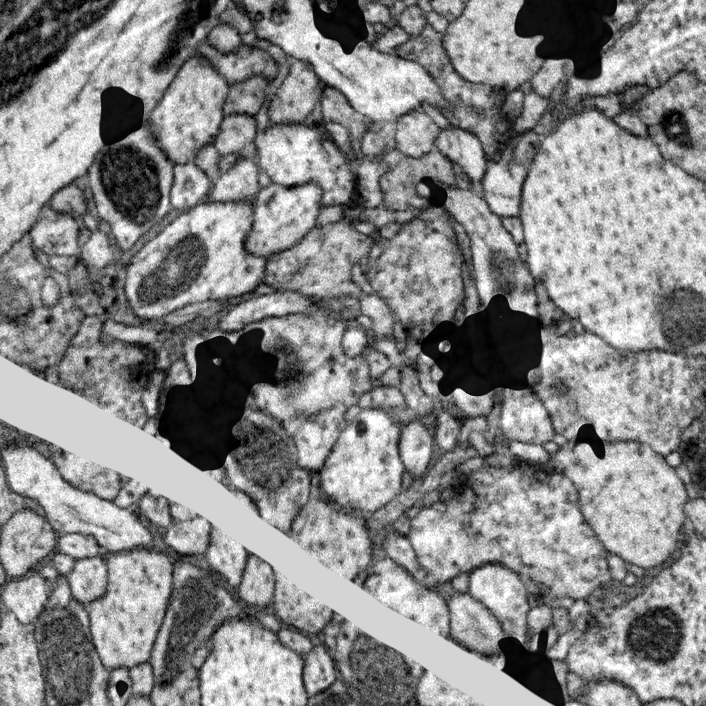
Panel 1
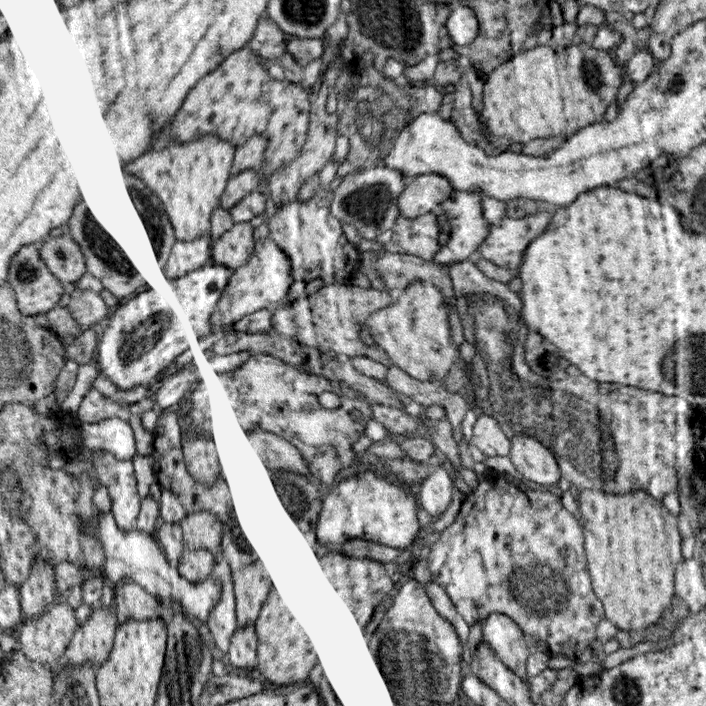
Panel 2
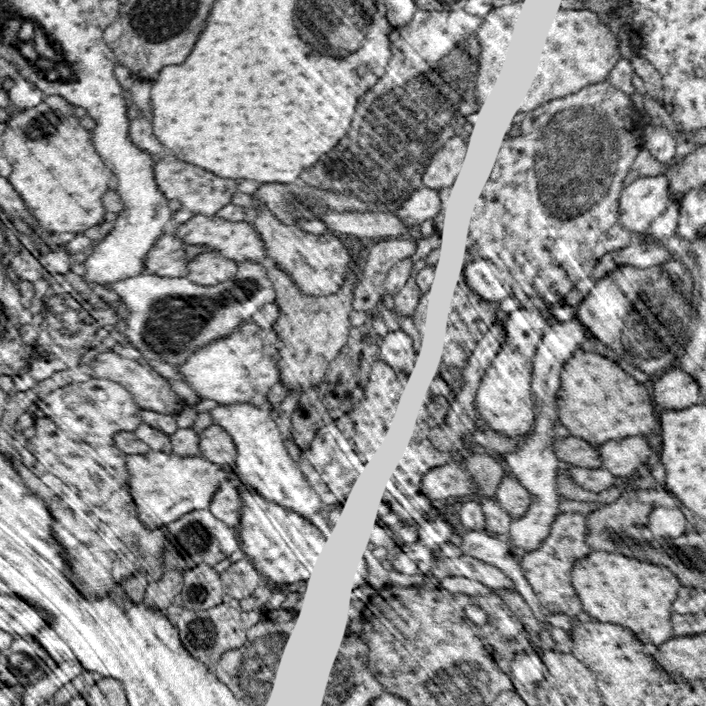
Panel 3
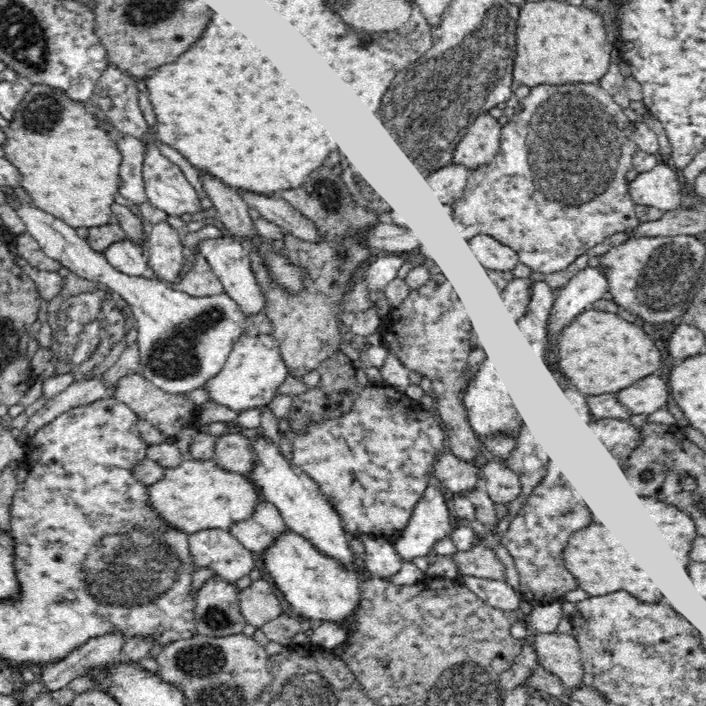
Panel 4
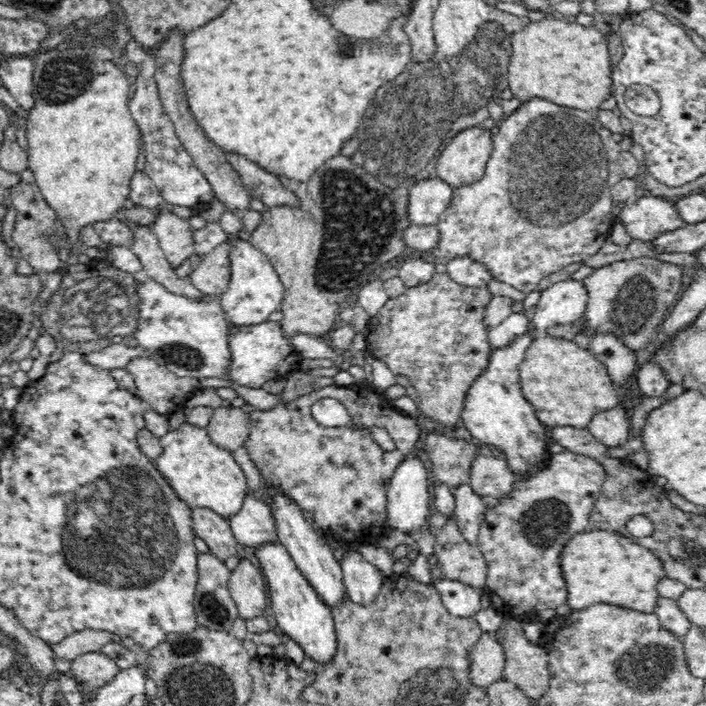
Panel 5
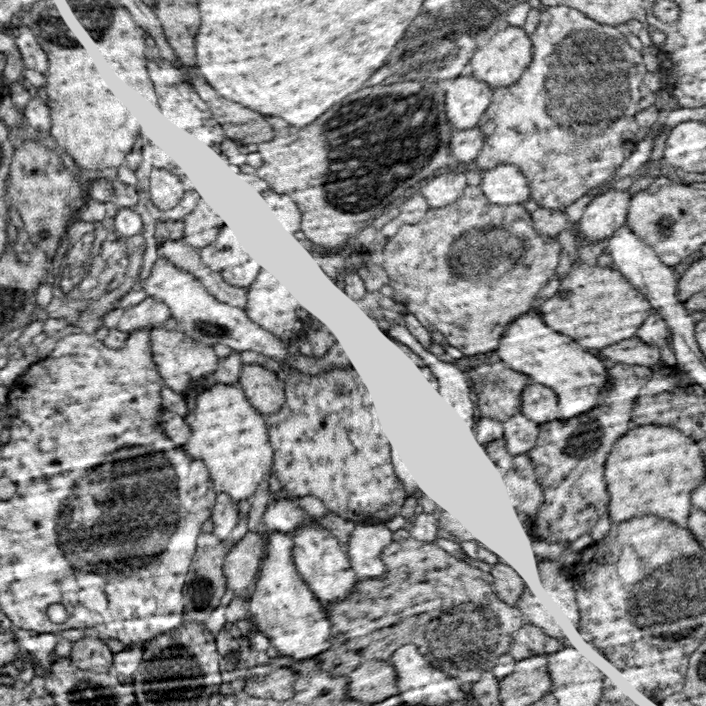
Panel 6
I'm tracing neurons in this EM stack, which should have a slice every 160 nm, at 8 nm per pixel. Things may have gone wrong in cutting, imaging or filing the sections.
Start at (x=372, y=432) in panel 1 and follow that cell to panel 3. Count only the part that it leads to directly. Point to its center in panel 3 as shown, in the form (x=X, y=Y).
(x=503, y=402)

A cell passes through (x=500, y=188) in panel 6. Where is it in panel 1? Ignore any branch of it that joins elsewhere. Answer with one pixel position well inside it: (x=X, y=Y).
(x=415, y=445)

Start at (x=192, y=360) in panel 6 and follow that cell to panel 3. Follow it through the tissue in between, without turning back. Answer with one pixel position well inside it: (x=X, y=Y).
(x=154, y=392)

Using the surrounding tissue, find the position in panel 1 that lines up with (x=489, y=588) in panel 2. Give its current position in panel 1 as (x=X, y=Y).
(x=482, y=557)

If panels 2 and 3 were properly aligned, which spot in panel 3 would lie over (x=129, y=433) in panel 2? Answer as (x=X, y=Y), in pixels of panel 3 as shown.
(x=401, y=562)

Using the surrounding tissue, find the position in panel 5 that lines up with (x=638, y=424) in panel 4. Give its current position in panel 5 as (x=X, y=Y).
(x=591, y=466)

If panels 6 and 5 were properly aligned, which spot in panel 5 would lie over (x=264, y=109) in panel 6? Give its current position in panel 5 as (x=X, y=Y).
(x=255, y=149)

